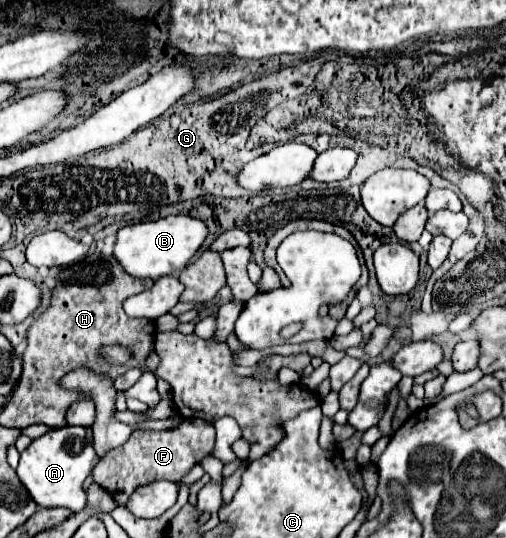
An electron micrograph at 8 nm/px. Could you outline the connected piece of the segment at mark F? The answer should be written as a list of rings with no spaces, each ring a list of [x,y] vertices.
[[[184,419],[176,429],[148,431],[140,429],[130,439],[108,451],[92,469],[92,481],[104,487],[118,505],[126,505],[136,487],[148,485],[156,479],[168,479],[180,483],[190,469],[200,463],[214,449],[214,425],[204,419]]]

